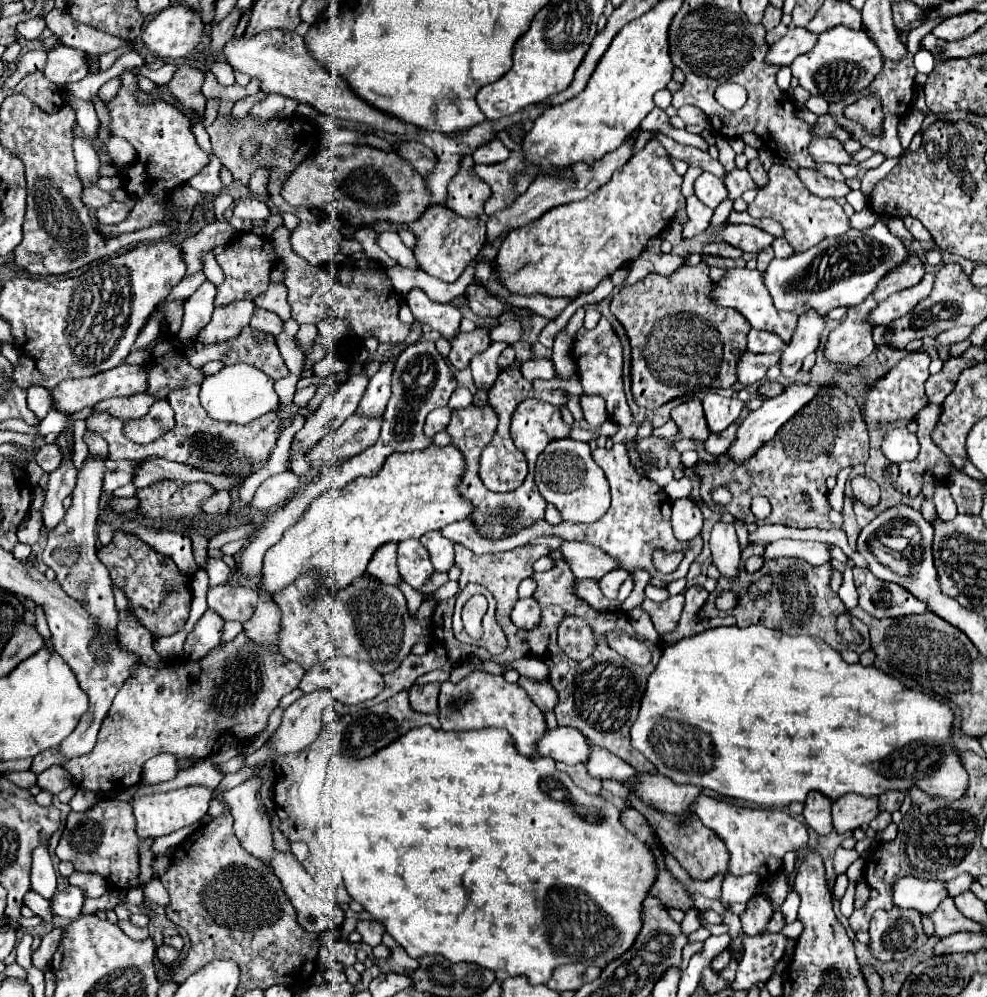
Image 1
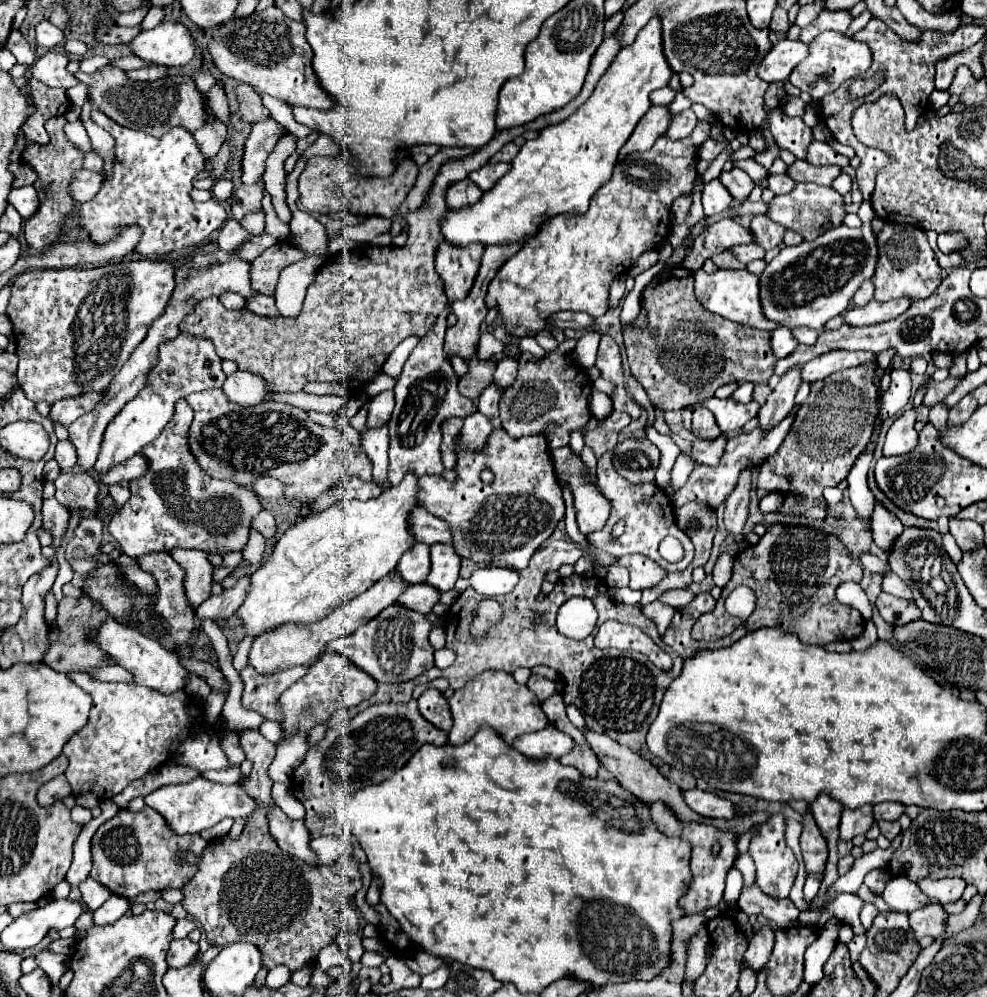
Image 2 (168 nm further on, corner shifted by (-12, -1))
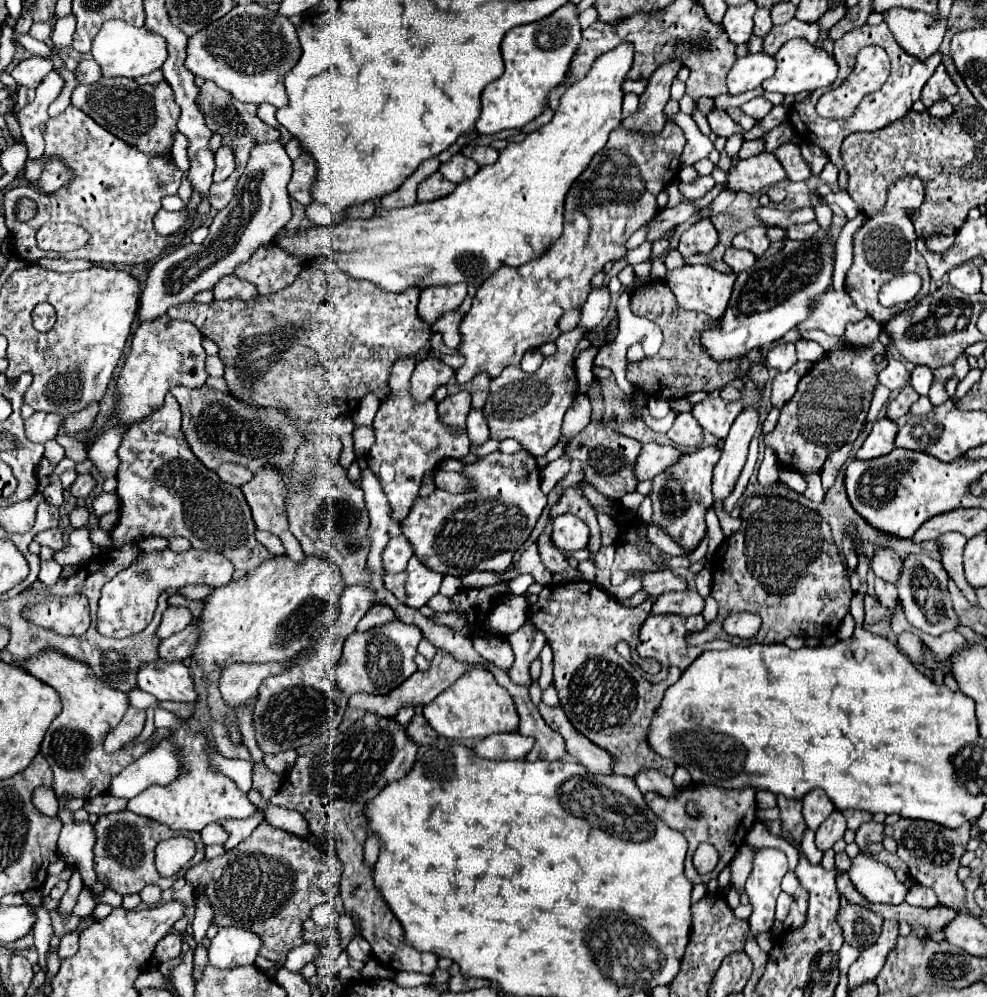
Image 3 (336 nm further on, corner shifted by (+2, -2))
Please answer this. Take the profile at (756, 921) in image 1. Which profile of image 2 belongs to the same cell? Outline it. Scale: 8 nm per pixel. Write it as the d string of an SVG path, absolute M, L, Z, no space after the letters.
M762 925L762 929L758 929L748 943L744 963L748 963L754 971L760 971L760 967L764 967L766 961L770 959L772 945L774 945L774 929L770 925Z

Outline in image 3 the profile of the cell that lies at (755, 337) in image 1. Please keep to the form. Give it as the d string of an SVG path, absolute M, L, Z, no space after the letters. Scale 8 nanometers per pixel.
M780 344L780 346L776 346L772 352L768 352L768 356L766 356L766 360L768 360L768 364L774 368L774 370L778 370L778 372L786 372L788 368L792 368L798 360L796 360L796 348L794 348L794 344Z

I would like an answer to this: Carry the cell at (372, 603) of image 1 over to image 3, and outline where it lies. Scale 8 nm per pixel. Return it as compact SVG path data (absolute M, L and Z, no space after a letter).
M398 620L362 634L360 632L350 634L344 642L344 652L336 668L336 686L344 692L346 698L358 692L364 694L392 692L418 670L418 666L414 664L414 656L420 640L422 640L420 628L412 624L400 624Z

